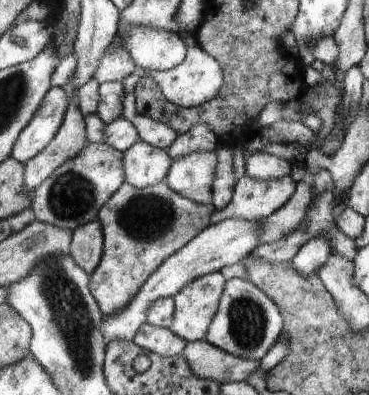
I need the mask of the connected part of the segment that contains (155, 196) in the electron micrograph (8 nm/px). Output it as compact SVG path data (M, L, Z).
M126 181L125 185L109 199L109 203L101 209L98 217L104 227L104 255L100 266L91 275L89 289L100 304L104 315L117 315L125 311L161 264L192 242L197 234L205 231L212 223L213 213L218 212L213 205L211 207L201 205L184 195L179 195L166 181L146 188L135 187Z

